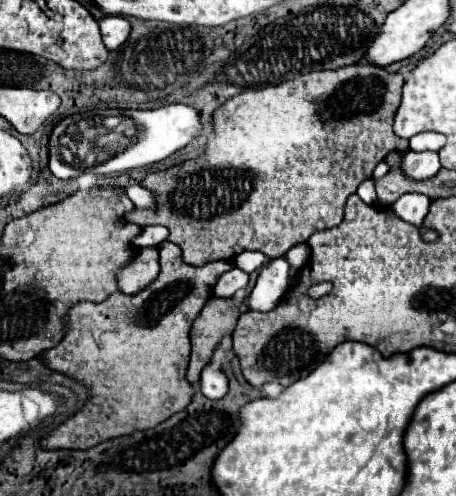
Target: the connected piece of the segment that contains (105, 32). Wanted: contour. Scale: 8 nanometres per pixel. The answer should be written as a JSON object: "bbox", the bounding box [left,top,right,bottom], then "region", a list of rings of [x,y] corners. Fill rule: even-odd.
{"bbox":[100,16,130,50],"region":[[[106,16],[100,20],[100,32],[104,44],[110,50],[116,50],[116,46],[122,46],[130,36],[130,22],[122,16]]]}

